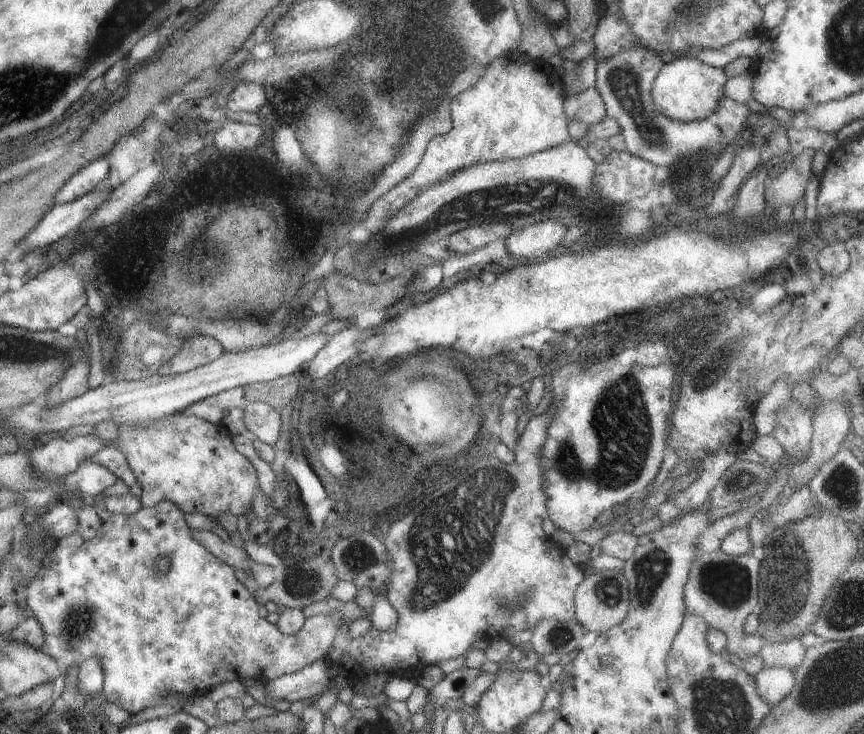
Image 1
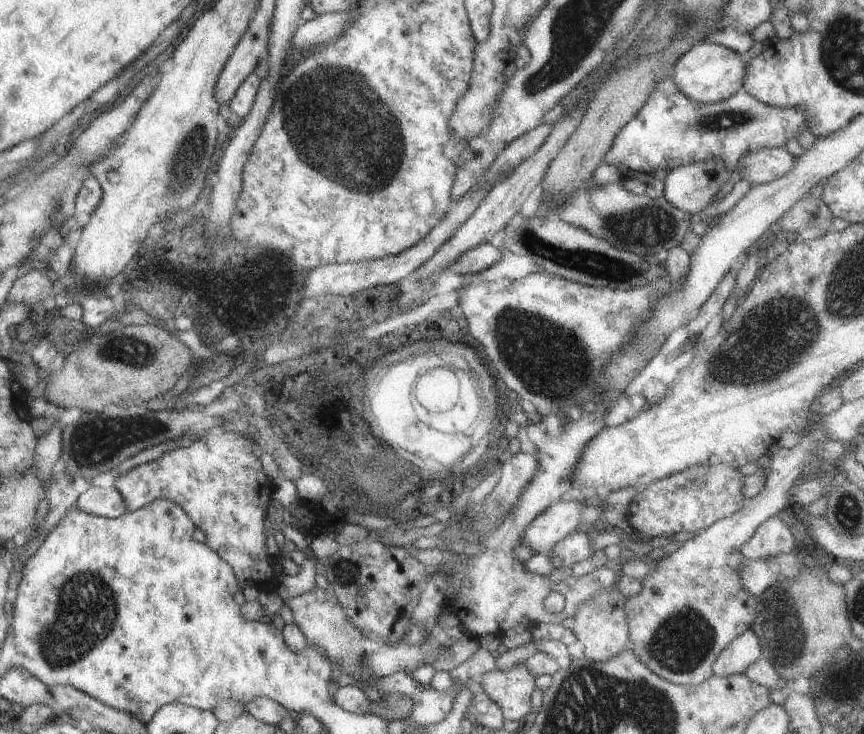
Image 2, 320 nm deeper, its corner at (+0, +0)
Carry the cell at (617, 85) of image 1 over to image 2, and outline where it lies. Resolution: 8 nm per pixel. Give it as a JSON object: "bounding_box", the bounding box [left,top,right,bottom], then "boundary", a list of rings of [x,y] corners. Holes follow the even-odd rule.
{"bounding_box":[737,147,796,185],"boundary":[[[763,147],[740,155],[737,165],[741,164],[740,179],[754,185],[787,174],[795,161],[796,156],[791,155],[784,147]]]}

